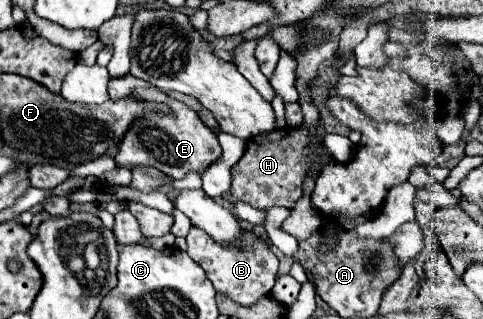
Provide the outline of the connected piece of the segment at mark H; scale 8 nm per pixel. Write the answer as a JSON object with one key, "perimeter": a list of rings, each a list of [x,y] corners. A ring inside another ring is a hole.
{"perimeter":[[[281,128],[281,130],[273,130],[273,132],[267,132],[267,134],[259,134],[255,138],[251,138],[247,142],[247,152],[243,154],[243,158],[233,166],[233,186],[231,186],[231,192],[225,196],[229,202],[233,200],[241,200],[241,202],[247,202],[251,204],[253,208],[259,208],[259,210],[267,210],[271,206],[293,206],[299,196],[301,196],[301,184],[303,184],[303,178],[307,176],[307,172],[311,170],[309,166],[309,160],[307,160],[307,154],[309,154],[309,134],[303,130],[303,128]]]}

